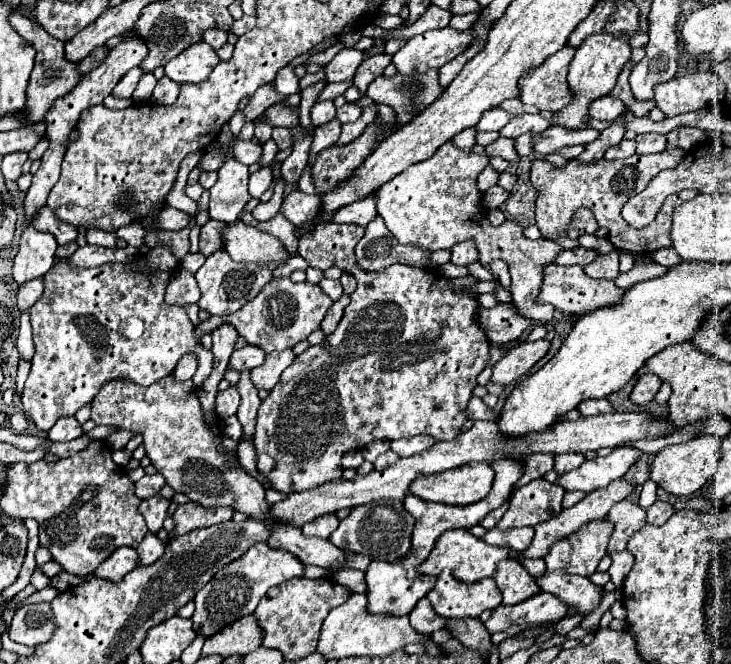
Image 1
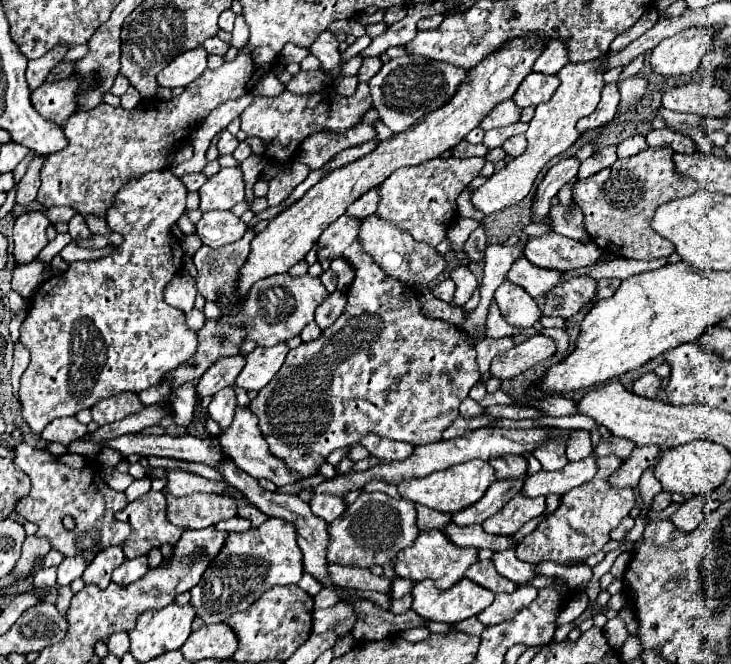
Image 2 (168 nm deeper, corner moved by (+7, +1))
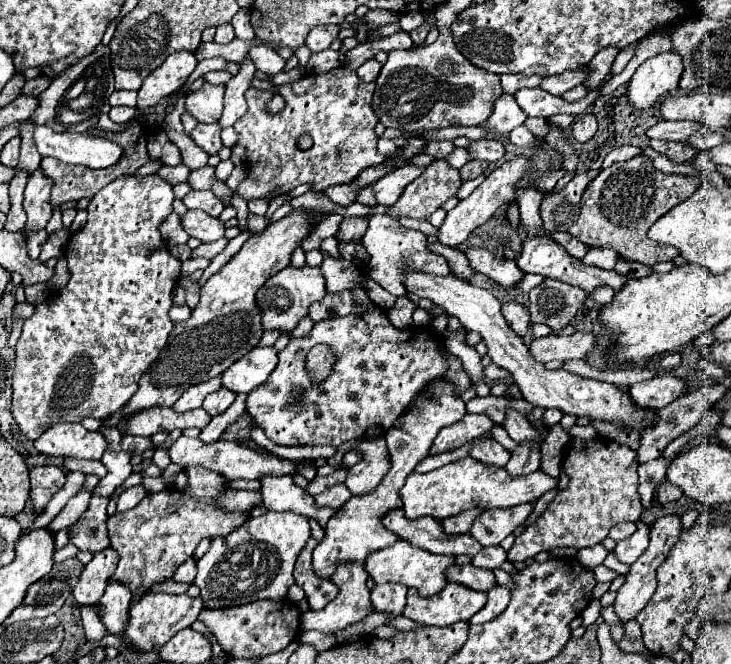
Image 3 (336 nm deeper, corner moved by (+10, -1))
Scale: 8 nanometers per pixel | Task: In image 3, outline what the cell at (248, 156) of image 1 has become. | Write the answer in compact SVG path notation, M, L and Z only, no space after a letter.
M217 123L211 125L197 125L191 131L191 139L209 155L217 155L223 149L223 141L221 141L221 127Z

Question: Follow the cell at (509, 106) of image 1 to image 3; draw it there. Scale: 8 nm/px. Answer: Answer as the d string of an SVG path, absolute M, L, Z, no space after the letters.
M527 117L525 119L525 127L535 135L535 137L545 137L545 133L547 133L547 125L545 125L547 121L545 119L535 119L535 117Z

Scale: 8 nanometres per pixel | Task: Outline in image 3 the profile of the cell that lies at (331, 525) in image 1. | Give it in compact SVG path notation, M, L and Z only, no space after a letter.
M335 485L335 487L329 487L327 491L319 493L315 497L315 503L321 507L331 507L331 509L339 511L345 505L345 501L349 501L349 499L351 499L349 489L345 485Z

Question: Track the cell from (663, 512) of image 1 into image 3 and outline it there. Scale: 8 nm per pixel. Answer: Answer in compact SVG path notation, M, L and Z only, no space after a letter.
M663 481L663 483L659 485L657 493L655 493L655 497L657 497L657 501L659 501L661 505L667 503L667 501L677 501L681 495L683 495L681 489L675 487L675 485L671 485L671 483L667 483L667 481Z

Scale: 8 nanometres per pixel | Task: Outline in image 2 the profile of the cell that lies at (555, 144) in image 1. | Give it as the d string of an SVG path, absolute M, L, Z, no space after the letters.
M518 135L518 137L510 137L502 143L502 149L508 157L516 157L520 155L520 151L524 151L524 143L526 143L526 137L524 135Z

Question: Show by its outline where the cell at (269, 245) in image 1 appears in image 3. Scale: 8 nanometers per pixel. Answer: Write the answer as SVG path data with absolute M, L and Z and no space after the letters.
M187 211L185 215L181 215L181 223L185 231L191 237L197 237L201 243L211 243L221 239L227 229L219 217L209 217L207 213L201 211Z

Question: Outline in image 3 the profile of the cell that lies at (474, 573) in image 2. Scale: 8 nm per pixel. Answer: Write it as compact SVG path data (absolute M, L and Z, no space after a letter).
M453 565L453 567L449 567L447 569L447 581L461 583L461 585L475 589L475 591L489 591L489 589L493 589L493 585L497 585L493 571L479 569L475 565L463 565L463 567Z

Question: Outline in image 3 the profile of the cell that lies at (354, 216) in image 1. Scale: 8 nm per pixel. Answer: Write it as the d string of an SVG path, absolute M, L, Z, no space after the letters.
M405 165L389 175L385 175L383 179L379 179L377 183L373 183L373 195L377 197L377 205L393 205L401 191L423 173L425 167L415 167L415 165Z

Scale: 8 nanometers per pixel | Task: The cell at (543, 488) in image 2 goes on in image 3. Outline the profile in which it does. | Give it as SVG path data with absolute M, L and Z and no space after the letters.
M465 457L423 475L411 473L405 485L399 489L399 495L403 501L405 517L415 519L423 515L431 515L435 519L445 519L473 507L503 509L503 507L515 507L521 503L535 503L541 495L555 489L557 485L559 485L559 479L547 475L541 469L523 477L511 477L507 475L505 469L491 469L481 461L473 461L473 457Z

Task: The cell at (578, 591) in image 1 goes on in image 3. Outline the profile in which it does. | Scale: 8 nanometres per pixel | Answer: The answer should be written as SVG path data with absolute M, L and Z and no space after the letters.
M499 545L485 547L481 553L477 553L473 557L473 565L481 567L481 569L489 569L489 571L499 569L505 561L507 561L507 551L503 547L499 547Z

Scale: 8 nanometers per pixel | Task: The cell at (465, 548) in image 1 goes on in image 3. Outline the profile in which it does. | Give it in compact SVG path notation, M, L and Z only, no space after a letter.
M397 541L391 547L371 553L365 561L365 571L373 577L375 583L387 583L387 581L403 583L407 587L415 587L421 597L431 597L431 595L437 595L447 585L445 573L451 565L455 565L453 555L433 555L427 549L409 545L409 541Z

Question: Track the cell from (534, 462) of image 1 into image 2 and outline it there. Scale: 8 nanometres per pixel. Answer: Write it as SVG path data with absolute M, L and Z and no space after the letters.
M504 455L504 457L496 457L488 461L498 479L508 479L508 475L516 477L516 475L526 475L526 459L520 455Z

